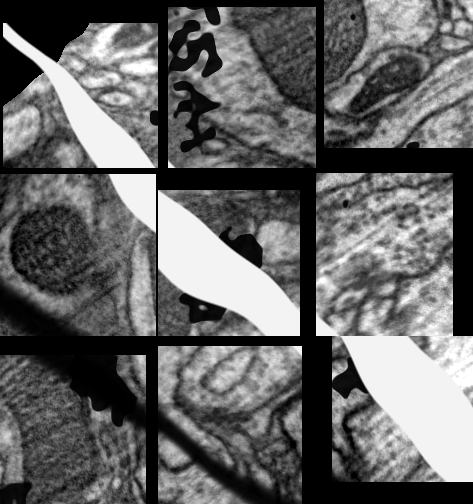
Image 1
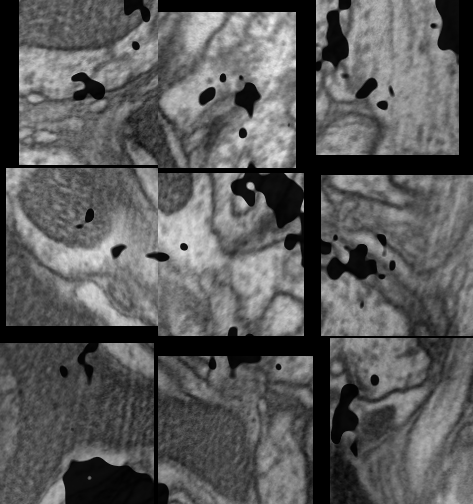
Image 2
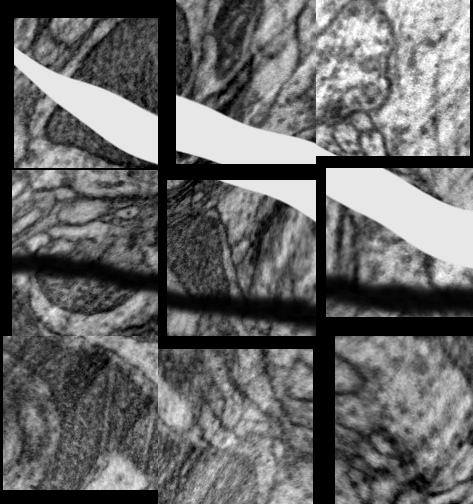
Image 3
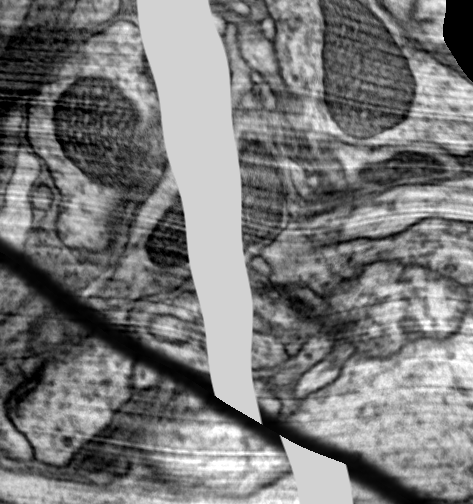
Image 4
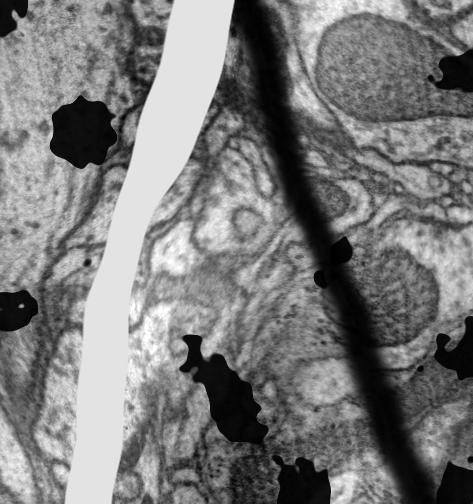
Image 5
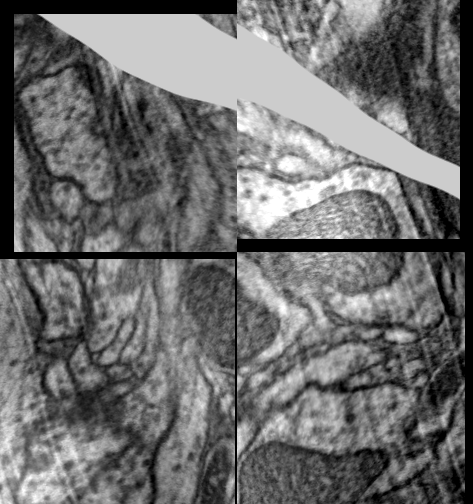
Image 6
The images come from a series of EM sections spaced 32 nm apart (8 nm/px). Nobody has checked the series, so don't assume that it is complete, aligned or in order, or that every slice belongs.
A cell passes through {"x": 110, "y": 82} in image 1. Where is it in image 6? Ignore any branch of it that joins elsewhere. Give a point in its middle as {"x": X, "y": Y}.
{"x": 411, "y": 367}

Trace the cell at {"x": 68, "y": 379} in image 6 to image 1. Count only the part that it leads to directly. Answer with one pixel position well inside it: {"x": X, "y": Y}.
{"x": 373, "y": 322}

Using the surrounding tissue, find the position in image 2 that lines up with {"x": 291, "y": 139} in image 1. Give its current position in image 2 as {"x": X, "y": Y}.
{"x": 143, "y": 55}

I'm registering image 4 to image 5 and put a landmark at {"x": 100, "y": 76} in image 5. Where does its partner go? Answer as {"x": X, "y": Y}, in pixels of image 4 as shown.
{"x": 386, "y": 382}

